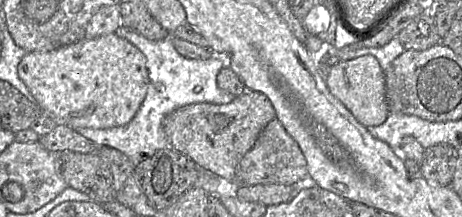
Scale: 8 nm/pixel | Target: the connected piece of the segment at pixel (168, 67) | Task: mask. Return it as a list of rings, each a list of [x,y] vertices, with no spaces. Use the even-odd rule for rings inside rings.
[[[120,27],[118,32],[121,37],[137,47],[146,57],[149,85],[145,99],[134,118],[123,126],[75,130],[94,142],[97,147],[107,146],[124,153],[135,167],[137,163],[158,150],[170,147],[162,128],[163,119],[167,114],[179,107],[194,103],[227,104],[236,96],[220,89],[216,82],[220,70],[227,67],[225,58],[214,54],[205,60],[185,58],[176,51],[172,35],[171,38],[153,41],[127,28]]]

